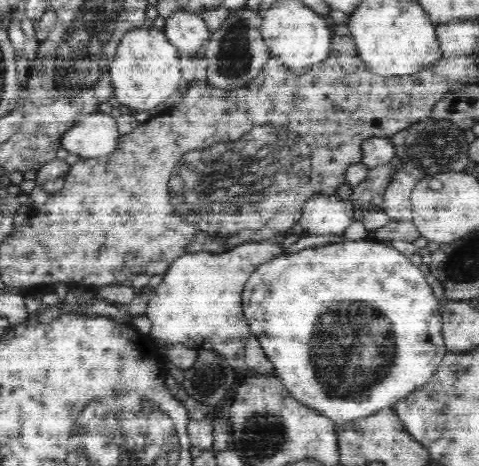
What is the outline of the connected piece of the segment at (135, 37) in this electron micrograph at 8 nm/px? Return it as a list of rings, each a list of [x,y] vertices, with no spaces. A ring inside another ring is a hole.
[[[135,29],[125,35],[125,39],[119,43],[115,59],[110,65],[111,81],[115,83],[114,96],[117,97],[120,105],[126,105],[131,111],[147,111],[169,99],[181,83],[181,66],[179,65],[180,53],[178,47],[172,44],[169,39],[165,39],[163,31],[157,29]]]

